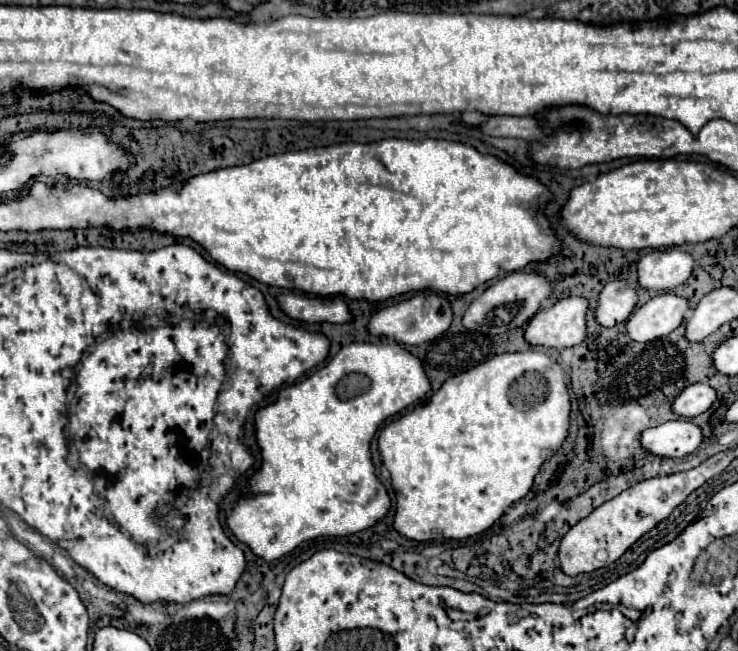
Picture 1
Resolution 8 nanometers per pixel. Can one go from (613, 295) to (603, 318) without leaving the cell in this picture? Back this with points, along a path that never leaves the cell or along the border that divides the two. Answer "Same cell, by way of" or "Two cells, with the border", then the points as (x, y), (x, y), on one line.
Same cell, by way of (607, 307)

